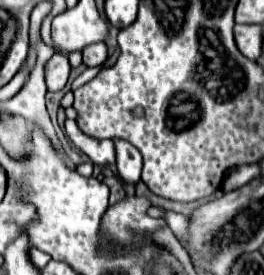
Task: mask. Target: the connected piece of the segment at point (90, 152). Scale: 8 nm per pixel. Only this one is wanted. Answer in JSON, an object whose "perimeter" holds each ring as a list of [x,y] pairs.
{"perimeter":[[[66,119],[64,131],[66,131],[68,139],[70,139],[84,155],[90,157],[92,163],[104,165],[104,167],[114,163],[116,157],[114,157],[114,153],[112,153],[112,141],[92,141],[92,139],[88,139],[88,135],[84,135],[84,133],[78,129],[78,125],[76,125],[74,119]]]}

